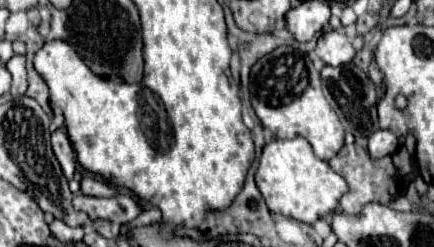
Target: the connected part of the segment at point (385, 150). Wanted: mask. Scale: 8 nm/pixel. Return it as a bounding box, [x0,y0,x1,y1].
[368,130,398,158]

